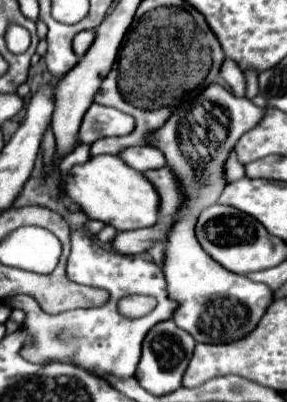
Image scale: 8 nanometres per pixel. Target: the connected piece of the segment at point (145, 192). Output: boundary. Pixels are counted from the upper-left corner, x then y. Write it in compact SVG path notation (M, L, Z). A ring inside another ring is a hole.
M97 155L69 169L69 177L63 181L63 193L77 203L89 219L111 223L117 231L153 227L159 219L159 197L155 187L143 173L131 169L115 155Z

